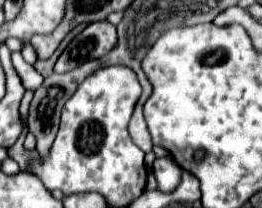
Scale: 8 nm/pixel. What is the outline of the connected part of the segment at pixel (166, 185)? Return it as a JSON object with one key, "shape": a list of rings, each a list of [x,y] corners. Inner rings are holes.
{"shape":[[[157,158],[153,172],[157,176],[161,192],[173,192],[181,182],[181,168],[171,158]]]}

